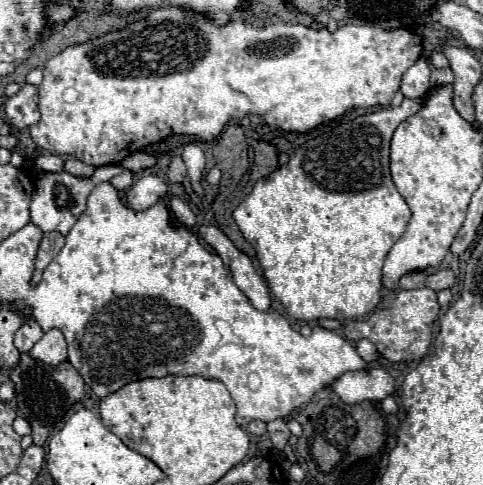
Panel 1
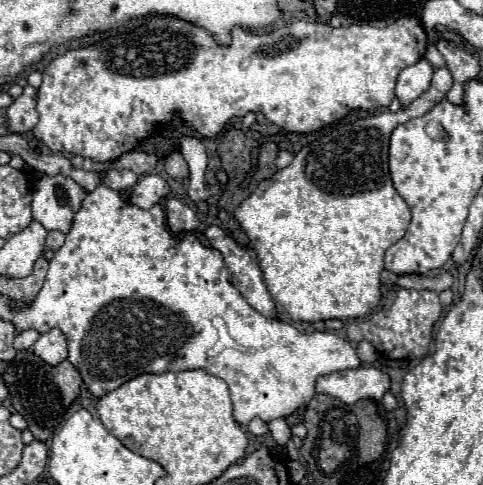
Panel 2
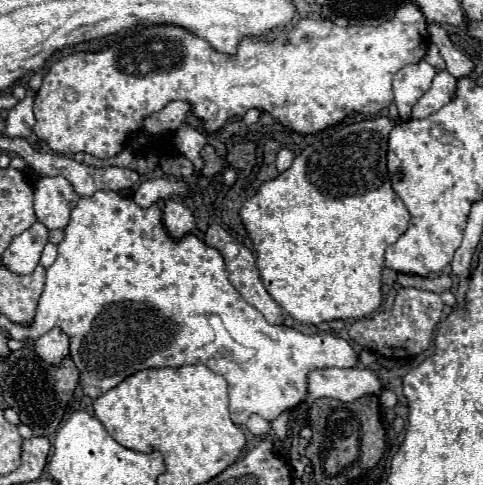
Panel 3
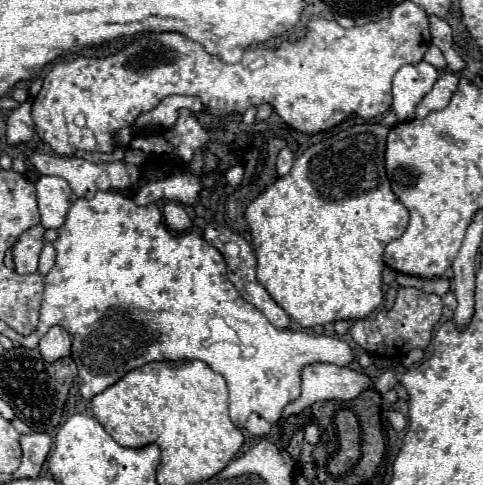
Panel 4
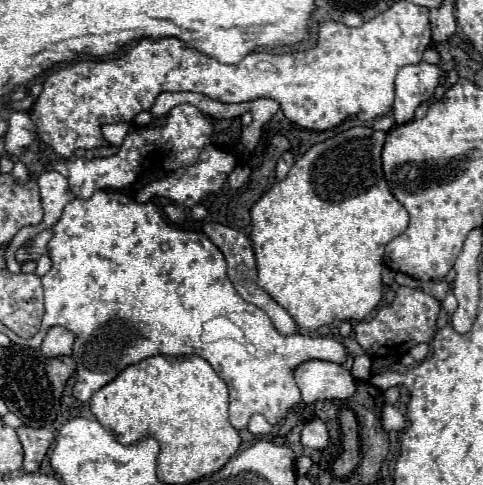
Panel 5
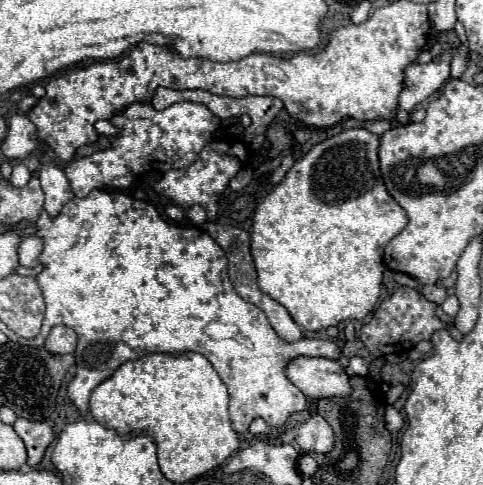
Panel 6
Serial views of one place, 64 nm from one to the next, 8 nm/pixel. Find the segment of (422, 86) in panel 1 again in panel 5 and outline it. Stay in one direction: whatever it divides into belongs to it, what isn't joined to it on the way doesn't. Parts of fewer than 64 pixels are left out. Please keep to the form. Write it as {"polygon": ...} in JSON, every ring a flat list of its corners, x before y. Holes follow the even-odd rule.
{"polygon":[[412,64,400,68,396,76,396,100,394,100,394,120,396,124,410,122,418,104,432,98,436,86,446,74,442,74,436,64]]}

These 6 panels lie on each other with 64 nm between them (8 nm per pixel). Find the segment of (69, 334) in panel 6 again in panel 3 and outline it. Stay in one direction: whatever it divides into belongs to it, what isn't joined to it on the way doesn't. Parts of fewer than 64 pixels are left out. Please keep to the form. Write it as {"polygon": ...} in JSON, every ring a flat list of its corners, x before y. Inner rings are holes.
{"polygon":[[52,328,36,340,34,350,44,362,58,364,62,358,68,356,68,336,60,328]]}

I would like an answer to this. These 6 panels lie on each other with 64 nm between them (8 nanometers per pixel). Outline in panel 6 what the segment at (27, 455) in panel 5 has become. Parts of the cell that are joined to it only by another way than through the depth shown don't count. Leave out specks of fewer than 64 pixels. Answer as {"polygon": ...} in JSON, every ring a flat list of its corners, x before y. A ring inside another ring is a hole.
{"polygon":[[18,418,12,428,16,430,16,434,26,444,28,464,30,466,38,466,38,462,42,460,44,450,54,440,52,428,46,422,32,422,32,420,24,420,24,418]]}

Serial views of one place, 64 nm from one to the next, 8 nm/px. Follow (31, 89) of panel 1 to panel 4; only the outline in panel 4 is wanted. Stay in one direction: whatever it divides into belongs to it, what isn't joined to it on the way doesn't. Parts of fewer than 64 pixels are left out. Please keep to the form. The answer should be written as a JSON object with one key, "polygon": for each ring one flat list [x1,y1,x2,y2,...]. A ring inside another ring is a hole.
{"polygon":[[24,102,8,116,6,140,8,144,16,146,16,144,26,144,32,136,34,136,34,122,30,116,30,102]]}

